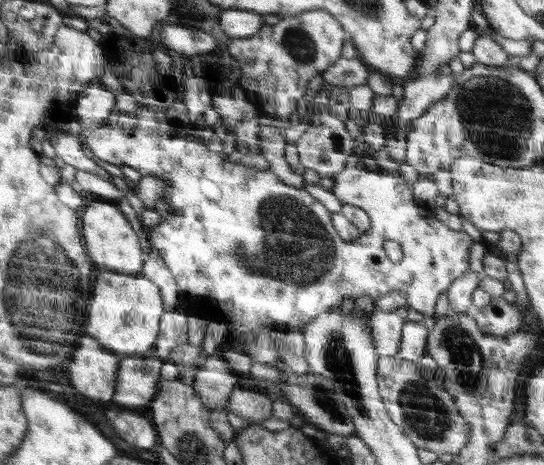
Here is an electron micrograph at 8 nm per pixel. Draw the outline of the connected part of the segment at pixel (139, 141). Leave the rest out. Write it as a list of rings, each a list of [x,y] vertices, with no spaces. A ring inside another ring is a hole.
[[[143,105],[138,109],[138,117],[134,115],[134,112],[121,112],[119,109],[112,111],[112,119],[108,119],[108,123],[104,123],[102,127],[98,129],[88,129],[82,127],[81,134],[79,135],[79,141],[85,143],[85,146],[92,151],[94,157],[98,157],[102,161],[112,163],[112,165],[128,167],[134,167],[140,172],[141,177],[163,177],[165,179],[165,192],[163,198],[171,205],[169,207],[169,214],[161,217],[161,222],[157,226],[150,227],[147,231],[149,243],[152,249],[159,251],[161,258],[167,263],[172,275],[175,276],[176,283],[180,286],[180,289],[186,294],[188,305],[194,308],[194,313],[200,315],[200,317],[208,319],[208,321],[224,321],[227,324],[240,325],[240,327],[248,327],[249,329],[255,329],[256,331],[282,331],[300,330],[307,323],[310,323],[318,315],[331,311],[334,307],[341,307],[342,301],[346,297],[362,297],[362,295],[368,295],[373,300],[378,299],[379,296],[386,295],[390,291],[400,290],[407,295],[407,307],[413,310],[418,310],[422,313],[434,313],[434,307],[440,294],[450,287],[450,284],[459,275],[462,275],[465,271],[472,271],[472,244],[477,243],[476,239],[472,238],[472,235],[468,235],[468,231],[455,231],[448,227],[448,223],[444,223],[444,219],[440,219],[440,215],[436,215],[436,209],[433,204],[426,205],[421,202],[420,199],[416,199],[415,187],[412,182],[406,182],[400,176],[400,173],[383,171],[378,169],[369,160],[365,160],[361,157],[352,154],[345,161],[345,168],[337,173],[332,179],[334,186],[331,192],[334,193],[334,197],[338,198],[340,203],[349,203],[363,209],[371,219],[371,228],[362,233],[359,238],[354,241],[343,240],[335,227],[332,227],[330,221],[330,211],[324,209],[318,201],[314,201],[314,197],[310,197],[304,188],[286,185],[286,182],[282,183],[272,170],[258,170],[258,168],[246,169],[244,165],[238,165],[238,163],[232,163],[228,160],[225,153],[216,153],[208,151],[206,145],[202,143],[194,143],[194,139],[188,139],[186,141],[186,135],[182,135],[182,131],[172,131],[172,127],[168,125],[168,119],[164,113],[166,109],[154,110],[148,109],[148,105]],[[386,241],[395,241],[400,245],[404,258],[398,263],[390,261],[386,252],[384,252],[384,243]]]

